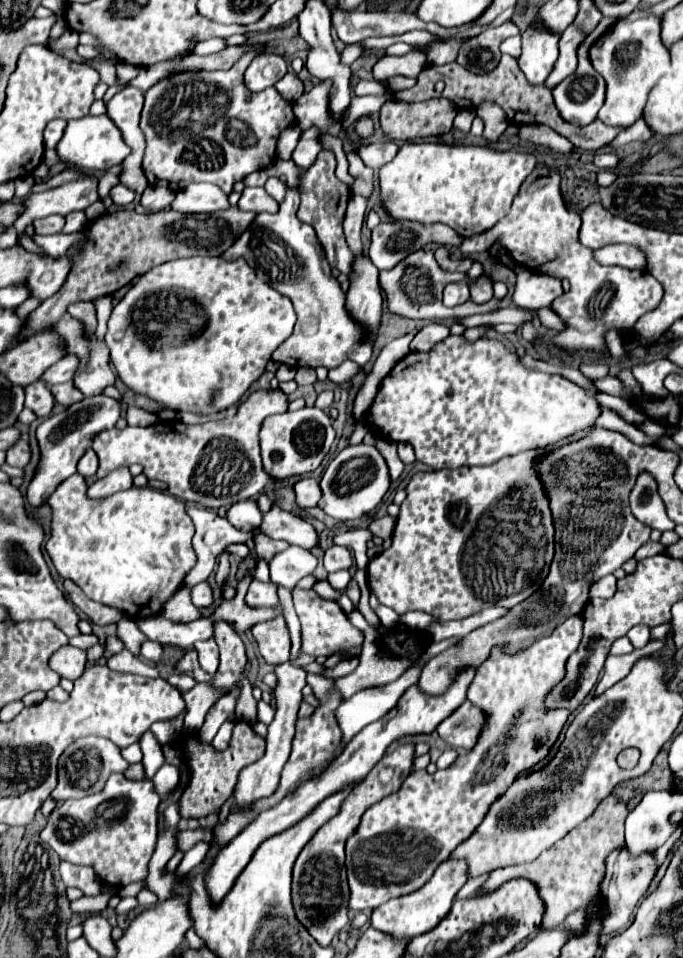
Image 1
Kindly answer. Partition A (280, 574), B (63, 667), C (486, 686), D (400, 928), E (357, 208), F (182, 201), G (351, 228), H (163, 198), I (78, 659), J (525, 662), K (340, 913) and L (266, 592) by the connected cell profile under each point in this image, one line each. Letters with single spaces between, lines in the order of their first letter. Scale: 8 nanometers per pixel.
A
B I
C J
D
E G
F
H
K
L

